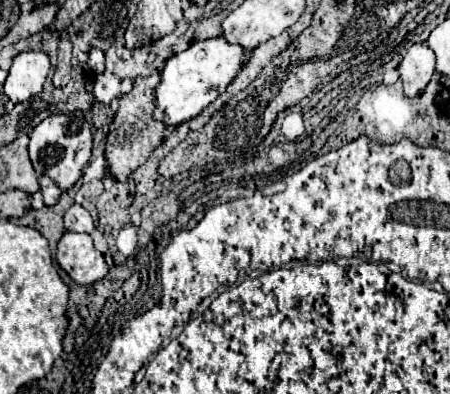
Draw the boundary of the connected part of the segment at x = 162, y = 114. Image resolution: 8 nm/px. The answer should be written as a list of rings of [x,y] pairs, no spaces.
[[[223,36],[193,42],[185,52],[171,56],[161,70],[161,82],[155,88],[153,118],[165,126],[179,126],[193,120],[219,94],[225,92],[241,68],[241,56],[243,48],[229,44]]]

